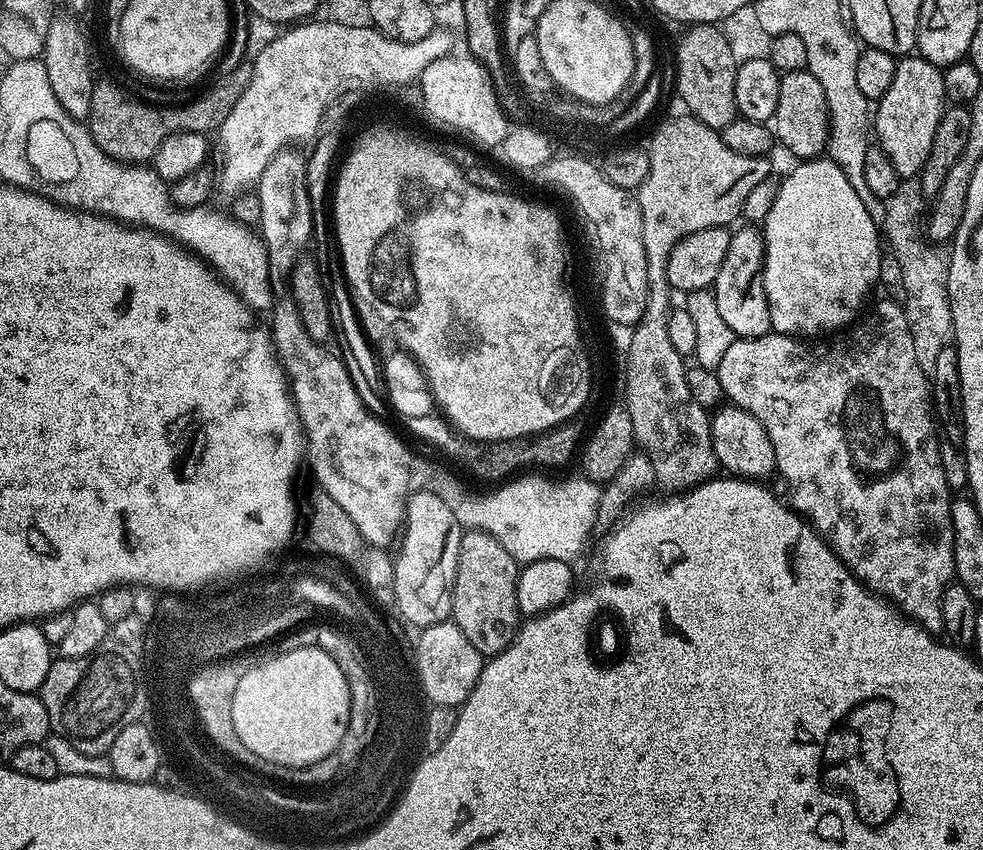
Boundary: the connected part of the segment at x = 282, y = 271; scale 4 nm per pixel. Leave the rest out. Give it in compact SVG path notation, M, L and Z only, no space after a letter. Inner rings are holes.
M285 150L280 152L270 161L266 170L260 175L258 181L258 197L261 202L261 222L258 227L258 236L264 243L264 248L268 252L268 269L273 285L287 285L292 276L292 271L296 261L301 259L304 247L308 244L308 239L312 236L312 211L314 205L307 192L307 182L304 180L305 157L299 156L299 151Z

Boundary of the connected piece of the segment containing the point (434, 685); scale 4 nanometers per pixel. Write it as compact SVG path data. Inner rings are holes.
M454 622L435 624L423 629L417 636L420 637L416 640L416 664L414 662L414 672L420 683L427 685L428 692L431 692L431 697L434 698L437 704L450 706L451 708L465 704L468 701L468 695L474 690L474 686L482 674L486 663L485 656L472 645L470 638L466 638L466 634L462 634L462 630Z

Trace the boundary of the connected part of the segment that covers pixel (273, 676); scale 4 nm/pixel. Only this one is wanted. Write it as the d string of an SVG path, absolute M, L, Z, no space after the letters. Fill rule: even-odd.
M299 647L292 648L289 652L282 653L281 656L270 657L264 665L256 664L253 668L249 667L238 682L238 690L234 690L234 727L240 728L240 736L244 736L244 744L248 744L248 748L256 748L260 756L268 756L268 760L284 760L284 764L308 764L308 760L316 760L319 756L324 756L324 752L328 752L328 748L332 748L332 744L340 740L340 732L345 730L344 716L351 714L349 677L345 669L340 668L338 662L334 662L334 658L330 658L330 654L326 654L320 648Z

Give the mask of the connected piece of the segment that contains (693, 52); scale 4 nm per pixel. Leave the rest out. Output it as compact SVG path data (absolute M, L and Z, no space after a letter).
M693 24L685 32L688 33L676 48L674 84L679 86L688 104L704 117L706 126L717 130L725 128L738 115L734 102L737 62L730 52L730 45L716 24Z

